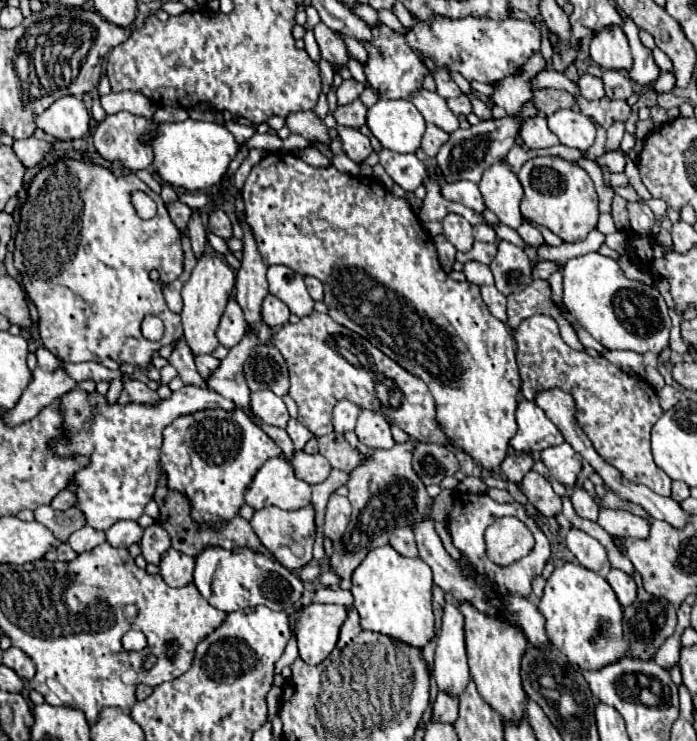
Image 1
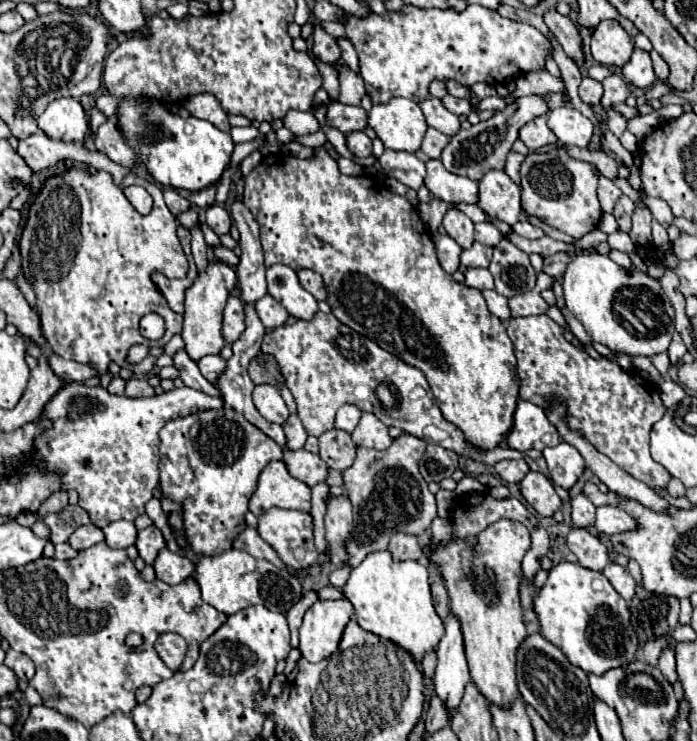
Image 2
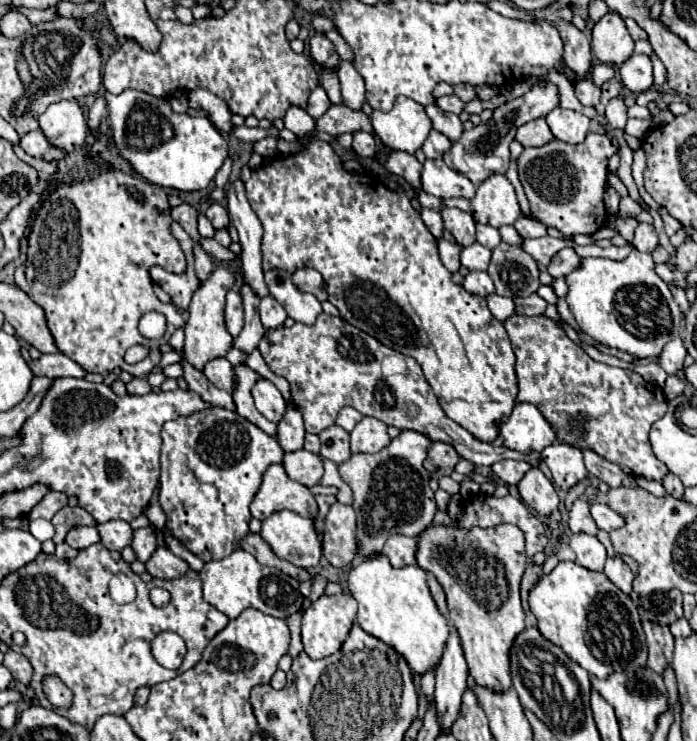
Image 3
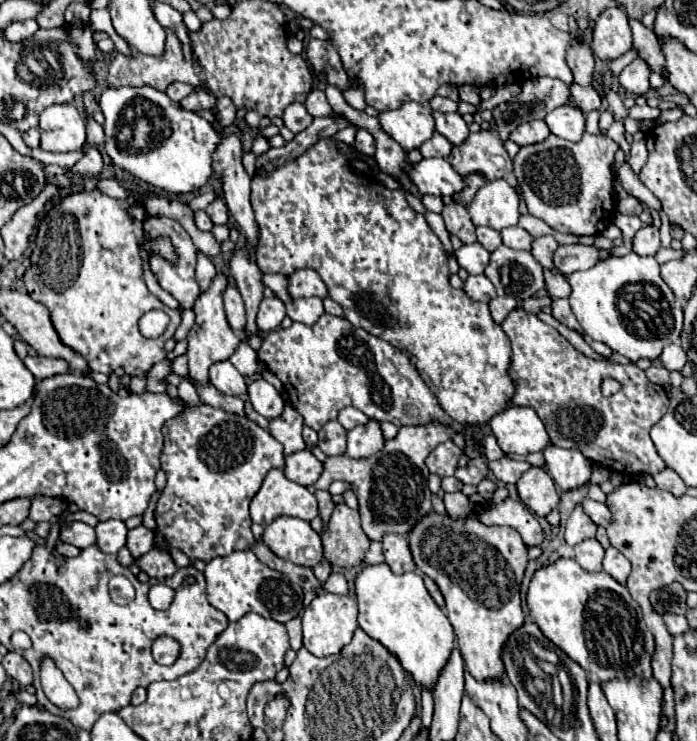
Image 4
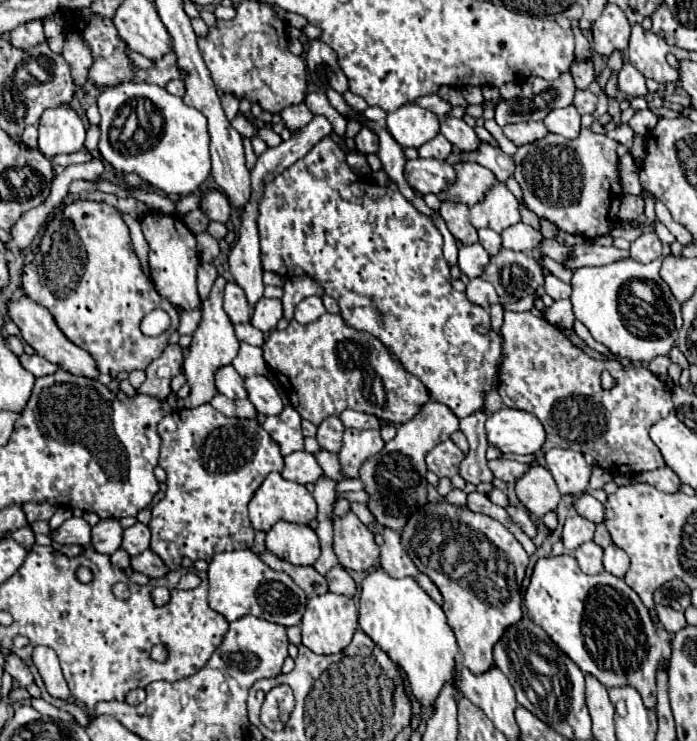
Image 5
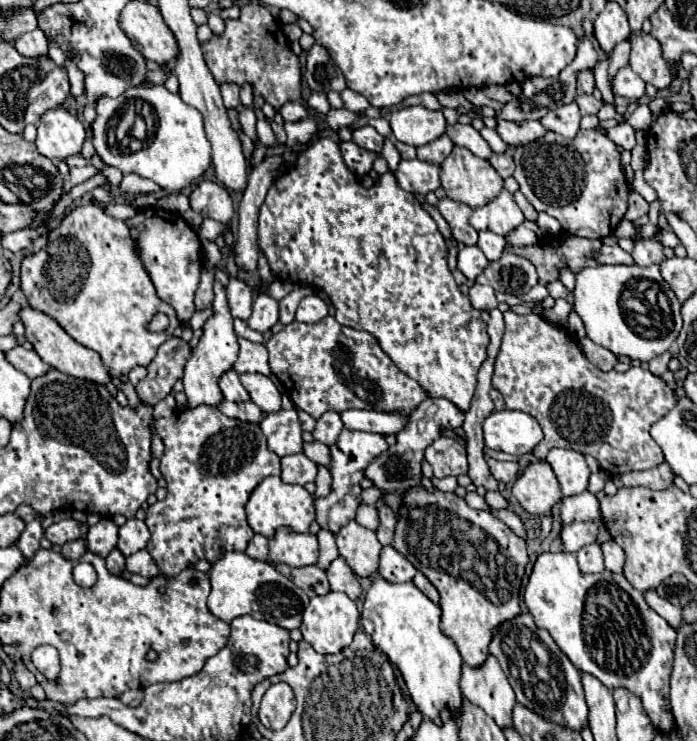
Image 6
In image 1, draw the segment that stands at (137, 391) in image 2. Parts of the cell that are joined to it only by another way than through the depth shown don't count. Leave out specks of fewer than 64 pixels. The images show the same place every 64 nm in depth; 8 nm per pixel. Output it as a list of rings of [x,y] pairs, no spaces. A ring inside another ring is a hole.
[[[124,380],[124,390],[118,398],[118,402],[128,404],[128,402],[140,402],[140,404],[156,404],[160,398],[154,390],[150,390],[144,382],[140,380]]]

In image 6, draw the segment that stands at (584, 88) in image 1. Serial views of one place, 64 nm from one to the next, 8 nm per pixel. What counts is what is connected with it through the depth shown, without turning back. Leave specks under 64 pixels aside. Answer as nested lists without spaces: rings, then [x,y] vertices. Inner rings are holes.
[[[586,94],[576,96],[576,102],[578,102],[582,114],[596,114],[600,110],[600,106],[602,106],[594,96],[586,96]]]

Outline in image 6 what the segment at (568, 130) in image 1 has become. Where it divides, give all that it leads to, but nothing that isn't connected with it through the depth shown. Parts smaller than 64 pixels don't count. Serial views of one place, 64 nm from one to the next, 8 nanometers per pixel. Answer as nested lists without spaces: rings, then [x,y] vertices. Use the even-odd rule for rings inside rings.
[[[572,102],[572,104],[566,104],[566,106],[560,106],[560,108],[554,108],[552,112],[548,112],[542,120],[546,130],[552,130],[556,134],[562,134],[564,138],[574,138],[578,128],[580,128],[580,110],[578,110],[578,104]]]

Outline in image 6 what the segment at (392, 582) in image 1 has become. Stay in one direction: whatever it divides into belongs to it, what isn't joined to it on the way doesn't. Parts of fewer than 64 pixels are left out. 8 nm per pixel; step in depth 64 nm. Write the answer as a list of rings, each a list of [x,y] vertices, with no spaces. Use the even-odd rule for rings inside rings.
[[[376,578],[366,594],[362,610],[362,626],[370,634],[374,646],[382,650],[390,664],[394,664],[410,692],[416,708],[434,724],[442,724],[440,714],[450,710],[454,718],[460,714],[460,666],[462,658],[458,648],[440,630],[440,606],[434,604],[412,582],[390,584],[384,578]]]

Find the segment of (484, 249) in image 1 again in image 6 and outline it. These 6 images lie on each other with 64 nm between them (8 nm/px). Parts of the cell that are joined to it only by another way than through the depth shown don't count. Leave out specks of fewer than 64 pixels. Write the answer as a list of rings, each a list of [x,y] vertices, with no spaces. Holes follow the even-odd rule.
[[[462,246],[458,252],[458,270],[468,278],[474,280],[478,274],[484,272],[488,260],[478,246]]]

